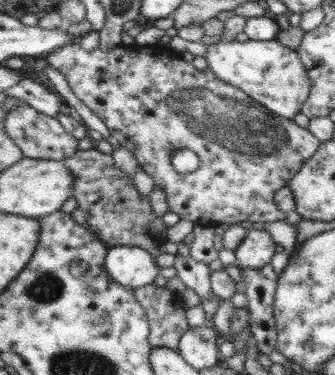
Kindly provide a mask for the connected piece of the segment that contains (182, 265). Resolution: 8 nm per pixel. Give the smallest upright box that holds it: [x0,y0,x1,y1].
[174,253,217,300]

